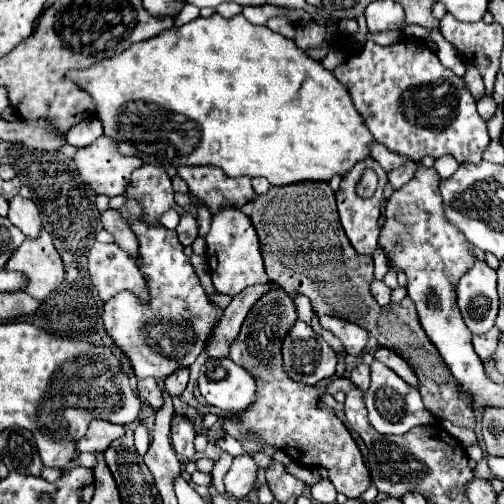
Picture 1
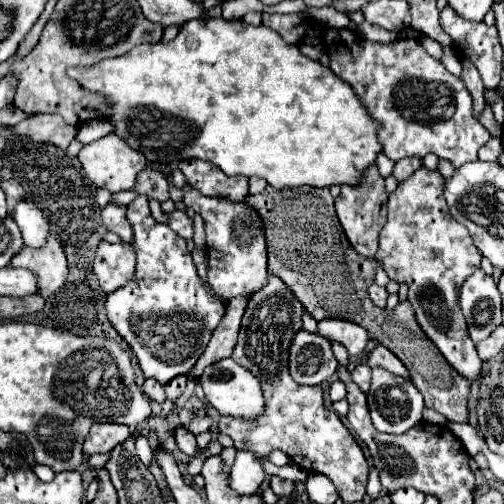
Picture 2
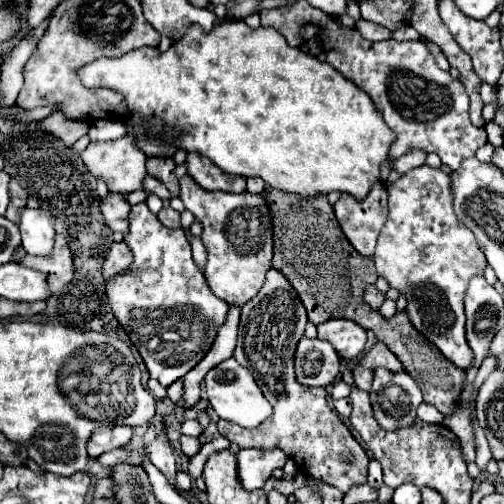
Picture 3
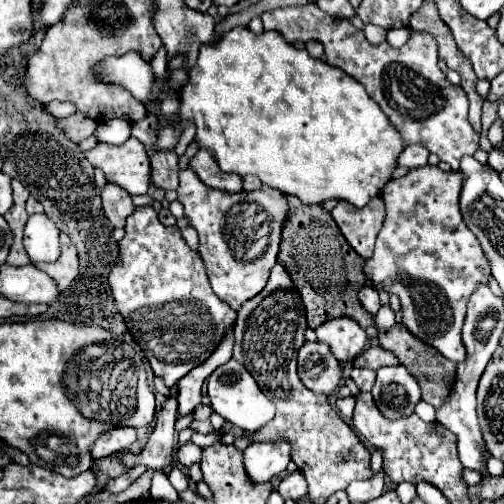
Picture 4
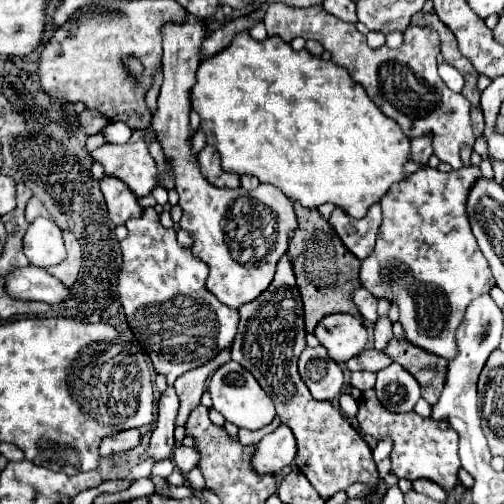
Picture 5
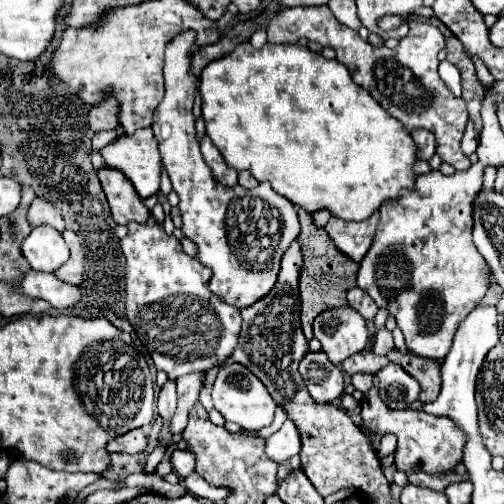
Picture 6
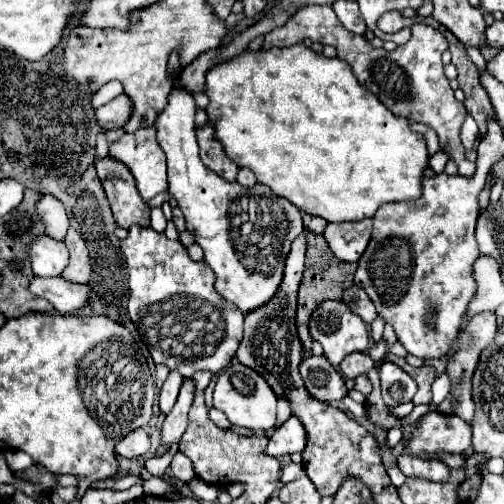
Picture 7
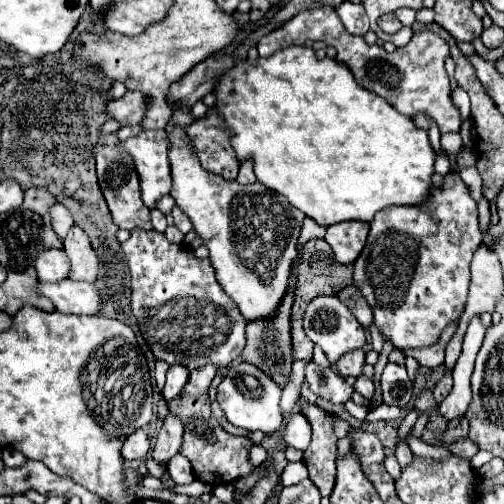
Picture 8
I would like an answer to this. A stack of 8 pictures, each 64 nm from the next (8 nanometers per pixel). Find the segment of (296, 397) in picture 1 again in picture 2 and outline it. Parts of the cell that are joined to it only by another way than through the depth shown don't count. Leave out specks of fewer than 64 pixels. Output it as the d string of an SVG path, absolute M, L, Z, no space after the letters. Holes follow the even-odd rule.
M268 278L268 284L252 296L252 310L246 310L238 344L232 352L232 360L248 368L254 376L262 376L262 392L266 400L264 414L252 420L220 416L220 432L234 440L236 450L250 450L256 456L268 456L272 450L284 450L302 470L320 472L328 476L344 502L358 502L366 494L368 462L340 422L340 418L324 406L320 386L296 384L288 374L288 346L292 336L302 326L302 304L292 296L282 280Z

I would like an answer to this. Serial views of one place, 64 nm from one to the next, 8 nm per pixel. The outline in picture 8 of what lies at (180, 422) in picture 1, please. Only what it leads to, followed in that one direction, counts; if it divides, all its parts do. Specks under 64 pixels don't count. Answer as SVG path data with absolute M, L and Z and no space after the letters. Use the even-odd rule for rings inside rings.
M176 454L170 462L168 462L168 474L176 484L190 484L194 482L194 472L192 466L188 462L188 458L184 458L182 454Z

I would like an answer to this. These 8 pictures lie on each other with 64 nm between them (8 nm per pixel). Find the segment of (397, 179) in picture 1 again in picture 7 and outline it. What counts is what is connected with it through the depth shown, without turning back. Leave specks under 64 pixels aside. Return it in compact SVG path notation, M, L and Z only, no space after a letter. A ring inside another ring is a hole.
M410 124L410 128L412 128L414 132L418 132L418 134L424 136L428 154L434 156L434 154L438 152L438 136L436 136L436 132L432 132L432 128L428 128L428 126L424 126L424 124Z

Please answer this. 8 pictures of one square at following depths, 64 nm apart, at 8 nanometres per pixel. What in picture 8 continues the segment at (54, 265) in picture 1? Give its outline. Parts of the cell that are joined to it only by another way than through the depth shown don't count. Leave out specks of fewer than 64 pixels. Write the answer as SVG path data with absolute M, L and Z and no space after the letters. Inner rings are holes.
M78 226L70 228L70 232L64 240L64 250L72 262L68 278L94 282L96 274L98 274L98 256L94 254L94 250L90 246L88 236Z

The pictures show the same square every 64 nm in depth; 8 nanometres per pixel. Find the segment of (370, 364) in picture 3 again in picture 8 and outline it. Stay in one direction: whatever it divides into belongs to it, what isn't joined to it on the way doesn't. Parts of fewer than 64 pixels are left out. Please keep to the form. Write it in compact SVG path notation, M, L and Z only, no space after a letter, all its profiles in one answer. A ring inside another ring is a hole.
M352 350L352 352L344 354L344 358L340 358L340 360L336 362L336 370L338 370L338 374L342 374L344 378L346 378L346 376L360 376L364 364L366 364L366 354L364 354L364 350Z

